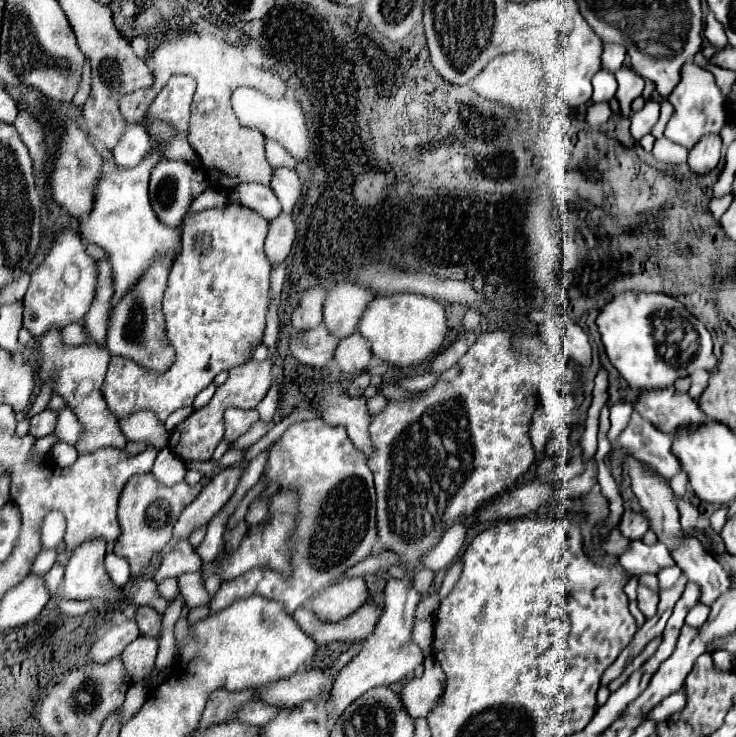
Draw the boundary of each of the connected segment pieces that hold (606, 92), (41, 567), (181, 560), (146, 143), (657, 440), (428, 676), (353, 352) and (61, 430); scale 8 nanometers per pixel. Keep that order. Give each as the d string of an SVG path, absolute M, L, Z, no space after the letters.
M606 70L596 72L592 86L594 86L592 102L608 102L616 94L616 80L612 72L606 72Z
M42 550L32 566L32 572L34 574L46 574L56 562L56 550Z
M180 540L178 544L174 544L172 552L162 560L160 570L154 576L154 582L162 582L166 578L180 576L188 572L198 572L200 566L202 566L202 560L194 552L192 544L188 540Z
M128 124L126 132L120 136L120 142L114 146L112 154L118 166L132 168L136 166L150 150L150 136L142 124Z
M632 412L626 432L612 442L610 456L622 456L622 452L630 452L638 460L652 464L664 478L672 478L676 472L680 472L680 462L670 454L670 444L670 436L658 432L658 428L654 428L650 420L638 416L638 412Z
M426 660L424 668L424 674L420 678L412 678L400 692L402 706L406 706L412 718L426 718L444 692L446 676L440 664L436 660Z
M350 334L342 338L334 352L336 366L340 368L340 372L350 376L360 374L368 366L370 358L372 358L372 352L360 334Z
M64 406L62 410L58 410L58 422L56 422L56 428L54 428L56 440L74 444L80 434L82 434L82 426L76 420L74 412L68 406Z

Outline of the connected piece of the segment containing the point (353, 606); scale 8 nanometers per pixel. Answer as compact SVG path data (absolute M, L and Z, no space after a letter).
M342 578L310 598L312 612L324 622L340 622L368 604L370 592L362 578Z

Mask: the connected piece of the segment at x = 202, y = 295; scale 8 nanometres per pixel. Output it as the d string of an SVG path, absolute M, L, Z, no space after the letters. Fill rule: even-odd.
M226 204L222 208L210 208L192 214L182 228L182 250L174 258L168 288L162 298L162 312L166 320L166 338L168 344L176 348L176 358L166 372L152 372L148 368L138 366L132 360L122 356L112 356L108 374L102 386L102 396L108 404L108 410L124 420L140 410L152 410L160 422L184 406L192 406L196 394L212 384L212 378L234 366L248 362L252 344L262 342L264 332L264 316L268 304L268 284L272 266L264 258L264 238L266 238L268 222L256 212L240 206Z

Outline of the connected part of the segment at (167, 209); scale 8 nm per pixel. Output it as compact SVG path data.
M160 160L154 170L152 170L152 176L150 176L150 204L154 208L154 214L158 216L158 220L170 228L176 228L190 202L198 196L198 192L202 192L206 186L208 186L208 176L204 172L198 172L194 170L188 162L182 162L182 160Z

